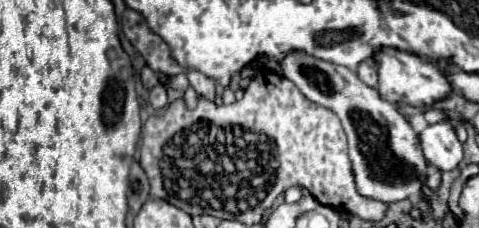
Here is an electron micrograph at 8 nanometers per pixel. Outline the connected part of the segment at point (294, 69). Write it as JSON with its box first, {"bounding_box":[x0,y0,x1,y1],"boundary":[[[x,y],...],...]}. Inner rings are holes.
{"bounding_box":[280,52,428,204],"boundary":[[[306,52],[284,54],[284,58],[280,60],[280,68],[282,74],[292,80],[308,100],[330,108],[342,120],[348,136],[356,188],[360,194],[386,204],[404,198],[420,198],[428,162],[424,162],[418,134],[414,132],[410,122],[396,110],[396,104],[384,102],[378,90],[360,82],[356,72],[348,70],[346,66],[334,66]]]}

